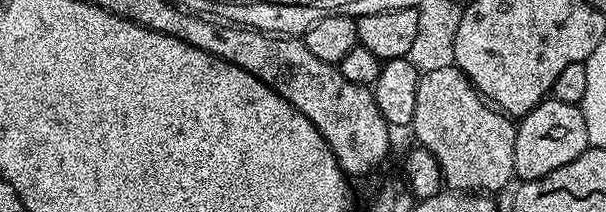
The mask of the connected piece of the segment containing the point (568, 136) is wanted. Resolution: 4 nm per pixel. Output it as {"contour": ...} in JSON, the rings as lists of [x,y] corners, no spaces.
{"contour":[[[545,98],[532,112],[518,121],[515,130],[513,166],[520,181],[536,180],[545,174],[553,174],[557,166],[573,162],[573,158],[588,148],[585,118],[578,104],[566,104],[554,98]]]}

